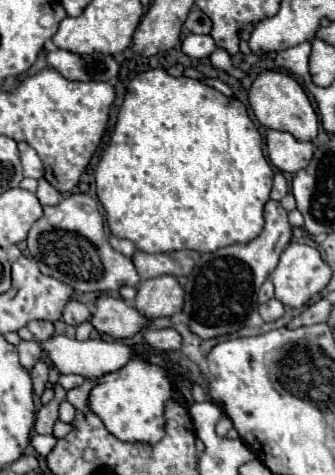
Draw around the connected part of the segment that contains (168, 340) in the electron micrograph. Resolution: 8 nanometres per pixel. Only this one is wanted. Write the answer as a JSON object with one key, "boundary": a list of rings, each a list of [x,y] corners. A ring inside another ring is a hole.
{"boundary":[[[163,328],[163,330],[147,330],[143,332],[147,344],[155,352],[171,352],[181,348],[181,336],[173,328]]]}

